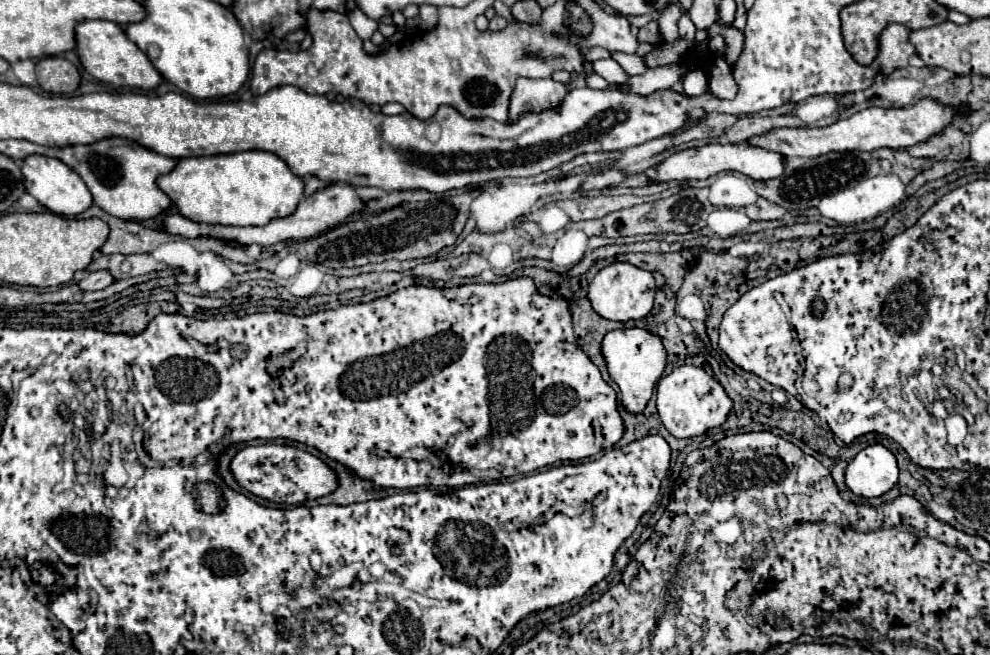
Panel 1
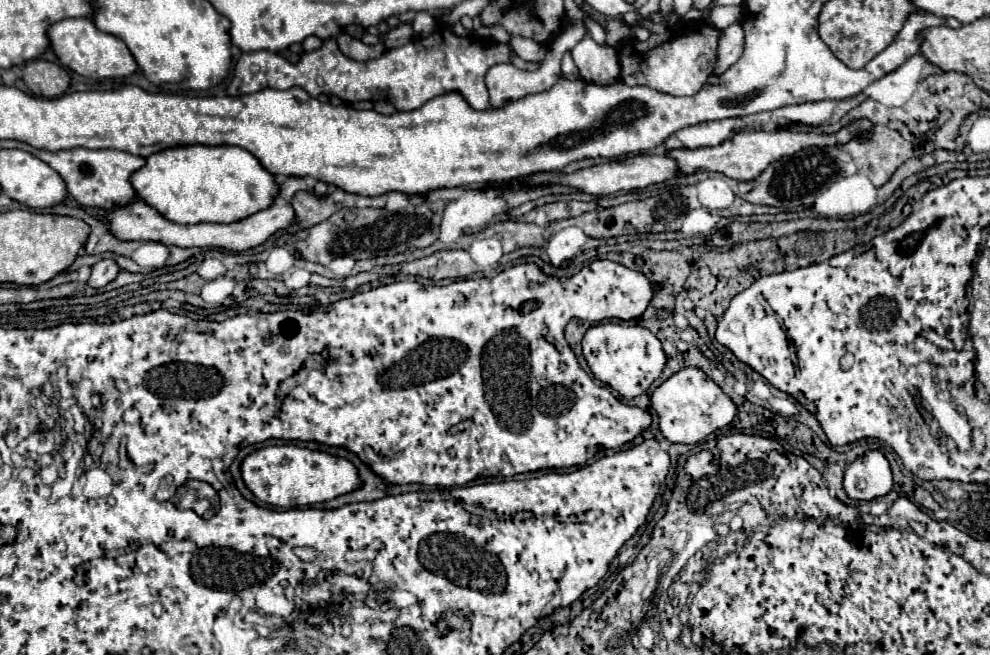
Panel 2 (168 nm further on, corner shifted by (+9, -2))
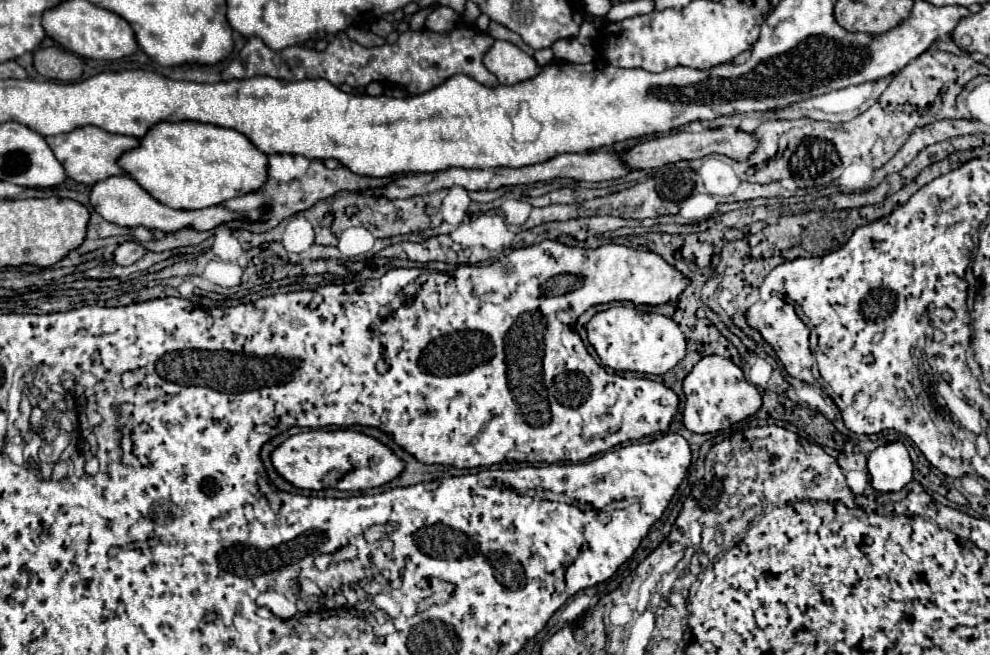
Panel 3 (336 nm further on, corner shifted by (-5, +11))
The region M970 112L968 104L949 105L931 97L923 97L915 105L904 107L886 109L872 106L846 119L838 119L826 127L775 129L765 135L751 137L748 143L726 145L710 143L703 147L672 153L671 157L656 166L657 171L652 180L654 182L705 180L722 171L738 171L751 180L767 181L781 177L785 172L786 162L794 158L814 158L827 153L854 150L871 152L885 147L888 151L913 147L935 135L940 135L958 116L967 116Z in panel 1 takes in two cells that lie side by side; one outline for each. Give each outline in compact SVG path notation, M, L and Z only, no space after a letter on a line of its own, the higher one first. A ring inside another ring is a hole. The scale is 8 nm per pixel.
M923 97L915 105L889 107L888 109L879 106L864 108L851 117L838 119L826 127L804 126L775 129L765 135L751 137L748 142L758 148L781 153L786 161L794 158L814 158L832 152L854 150L871 152L885 147L888 151L897 151L924 143L929 138L940 135L958 116L967 116L970 112L971 108L968 104L949 105L931 97Z
M749 142L726 145L710 143L703 147L672 153L671 157L656 166L657 171L652 180L654 182L705 180L722 171L738 171L738 173L742 173L747 178L751 178L751 180L767 181L781 177L785 172L786 162L785 157L782 157L781 153L758 148L758 146L751 145Z

